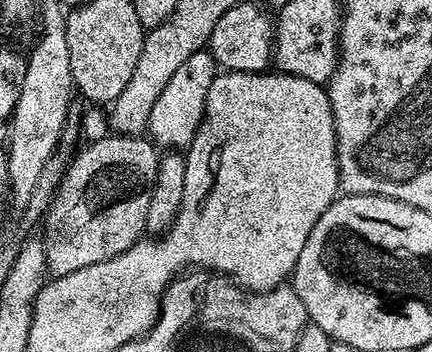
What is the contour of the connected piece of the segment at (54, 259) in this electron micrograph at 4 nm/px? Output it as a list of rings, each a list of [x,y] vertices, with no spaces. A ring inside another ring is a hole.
[[[109,135],[89,140],[87,144],[69,160],[52,204],[42,218],[46,267],[53,278],[112,259],[146,233],[146,210],[158,179],[157,146],[144,135]]]

